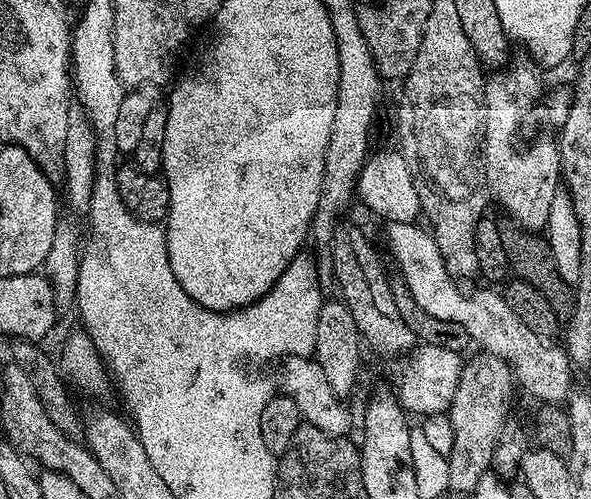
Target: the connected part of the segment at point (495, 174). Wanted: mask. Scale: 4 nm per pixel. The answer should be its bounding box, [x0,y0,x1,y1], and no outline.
[485,61,562,231]

